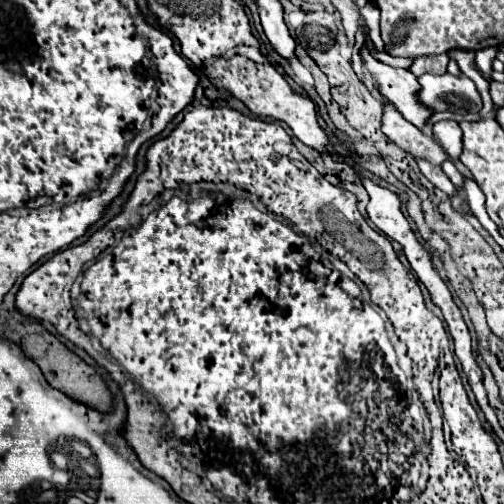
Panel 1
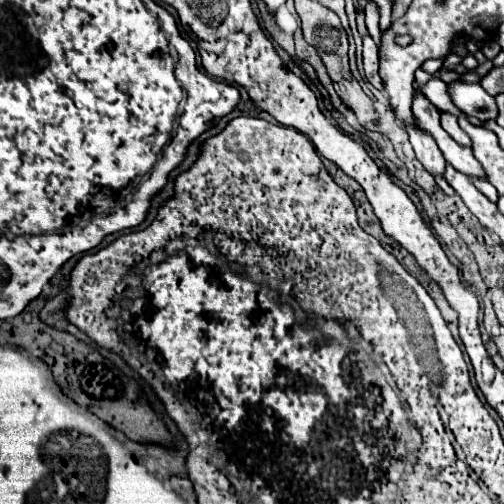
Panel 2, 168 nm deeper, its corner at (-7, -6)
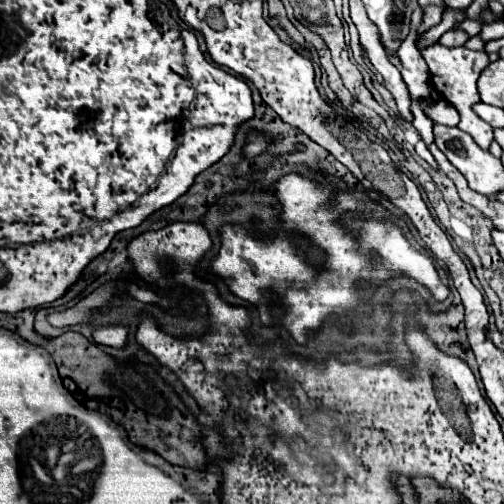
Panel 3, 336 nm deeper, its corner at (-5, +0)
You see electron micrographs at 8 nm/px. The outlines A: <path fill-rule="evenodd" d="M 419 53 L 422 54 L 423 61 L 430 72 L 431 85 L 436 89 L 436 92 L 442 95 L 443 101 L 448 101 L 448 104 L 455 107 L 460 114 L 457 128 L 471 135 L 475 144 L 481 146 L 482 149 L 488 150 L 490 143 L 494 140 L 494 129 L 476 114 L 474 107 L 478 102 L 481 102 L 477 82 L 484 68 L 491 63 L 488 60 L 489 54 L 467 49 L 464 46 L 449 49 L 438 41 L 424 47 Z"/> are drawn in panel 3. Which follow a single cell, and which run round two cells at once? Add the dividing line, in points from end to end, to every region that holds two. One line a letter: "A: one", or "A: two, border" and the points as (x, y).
A: one

